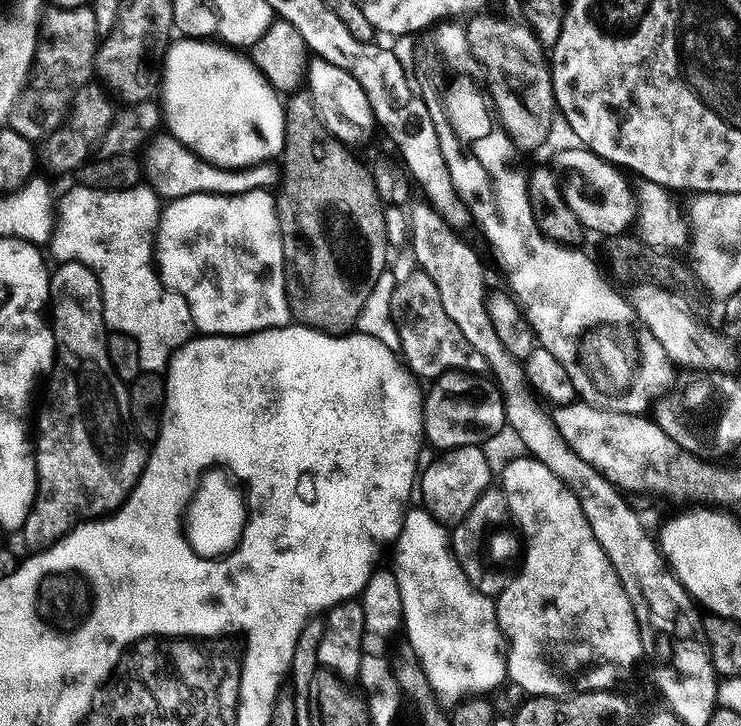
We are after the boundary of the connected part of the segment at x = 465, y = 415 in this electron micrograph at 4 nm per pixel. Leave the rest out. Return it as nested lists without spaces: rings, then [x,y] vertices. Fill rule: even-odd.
[[[465,371],[444,372],[431,381],[432,389],[426,392],[424,401],[424,440],[432,443],[436,450],[447,450],[458,446],[480,446],[491,436],[505,431],[504,399],[493,384],[483,384],[474,374]]]

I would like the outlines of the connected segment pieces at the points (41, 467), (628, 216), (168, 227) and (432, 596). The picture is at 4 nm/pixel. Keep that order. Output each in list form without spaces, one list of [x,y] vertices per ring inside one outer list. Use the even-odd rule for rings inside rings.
[[[66,260],[57,263],[51,269],[48,277],[48,304],[50,305],[50,323],[52,333],[56,339],[56,362],[52,365],[48,384],[48,397],[40,408],[40,417],[34,420],[34,451],[36,454],[36,497],[32,503],[30,514],[26,514],[26,522],[22,529],[24,540],[29,544],[29,549],[39,550],[50,548],[62,539],[62,537],[83,524],[85,520],[103,518],[116,511],[124,499],[132,492],[132,487],[138,482],[138,478],[144,473],[144,461],[146,448],[138,439],[132,427],[132,415],[130,414],[130,402],[128,401],[128,384],[114,374],[114,366],[110,366],[110,354],[108,353],[109,327],[104,322],[104,303],[102,302],[102,290],[98,286],[98,278],[86,266],[82,266],[76,260]]]
[[[583,146],[575,147],[564,148],[556,156],[557,165],[555,164],[555,167],[559,169],[558,175],[564,190],[565,202],[570,206],[570,210],[574,210],[574,214],[580,219],[581,225],[585,229],[589,228],[592,232],[601,232],[601,237],[604,238],[625,235],[631,229],[628,227],[631,224],[635,225],[638,220],[638,196],[634,190],[632,193],[632,184],[627,180],[629,177],[615,164],[602,159],[590,149]]]
[[[267,188],[233,196],[203,192],[167,201],[156,227],[154,263],[160,273],[160,281],[186,298],[197,333],[206,336],[244,336],[247,332],[283,328],[293,319],[292,311],[288,309],[288,292],[284,289],[284,255],[276,196]]]
[[[423,506],[409,507],[391,552],[390,571],[402,594],[402,632],[408,635],[405,636],[406,642],[414,650],[422,670],[426,670],[426,678],[430,678],[430,686],[440,697],[440,703],[455,706],[462,698],[471,694],[488,694],[491,688],[505,683],[506,656],[502,651],[502,637],[496,622],[495,599],[476,592],[465,578],[450,547],[449,529],[439,524]]]

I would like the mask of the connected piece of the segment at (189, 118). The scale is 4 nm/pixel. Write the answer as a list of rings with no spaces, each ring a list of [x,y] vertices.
[[[208,38],[192,39],[196,40],[174,41],[164,56],[164,84],[162,80],[158,96],[161,96],[162,118],[170,136],[186,145],[195,156],[219,168],[249,168],[251,164],[263,164],[279,157],[284,150],[281,93],[268,85],[268,79],[247,55],[228,46],[211,44]]]

